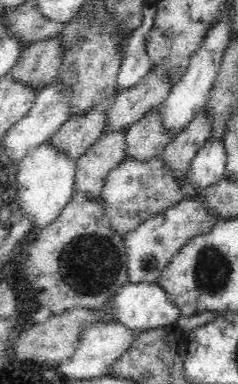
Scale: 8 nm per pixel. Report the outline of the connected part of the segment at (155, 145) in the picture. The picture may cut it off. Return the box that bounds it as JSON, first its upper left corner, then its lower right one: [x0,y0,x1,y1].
[126,106,174,162]

